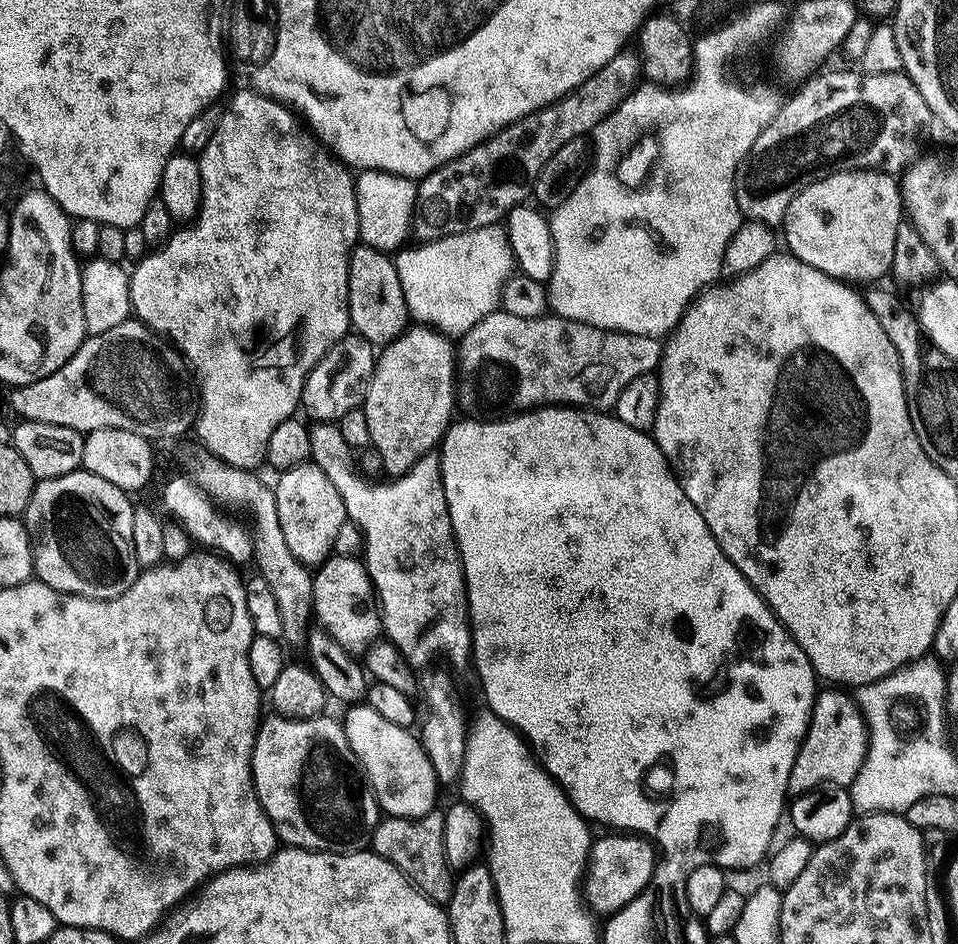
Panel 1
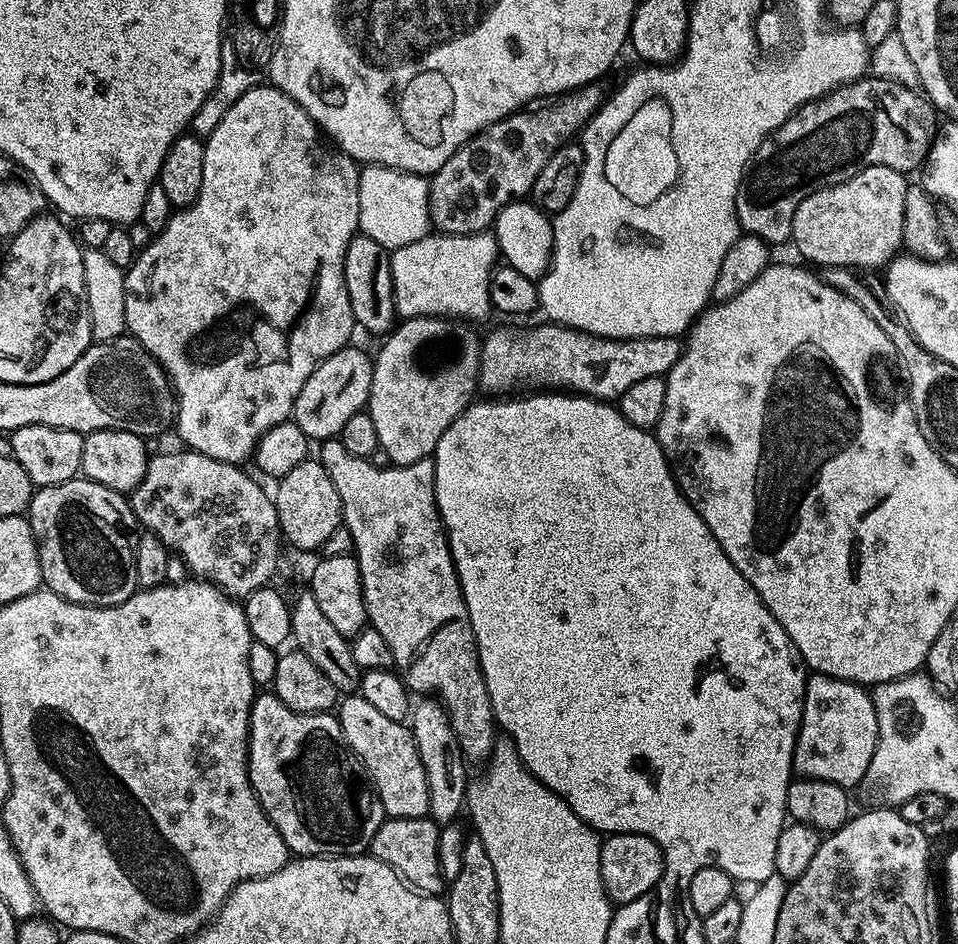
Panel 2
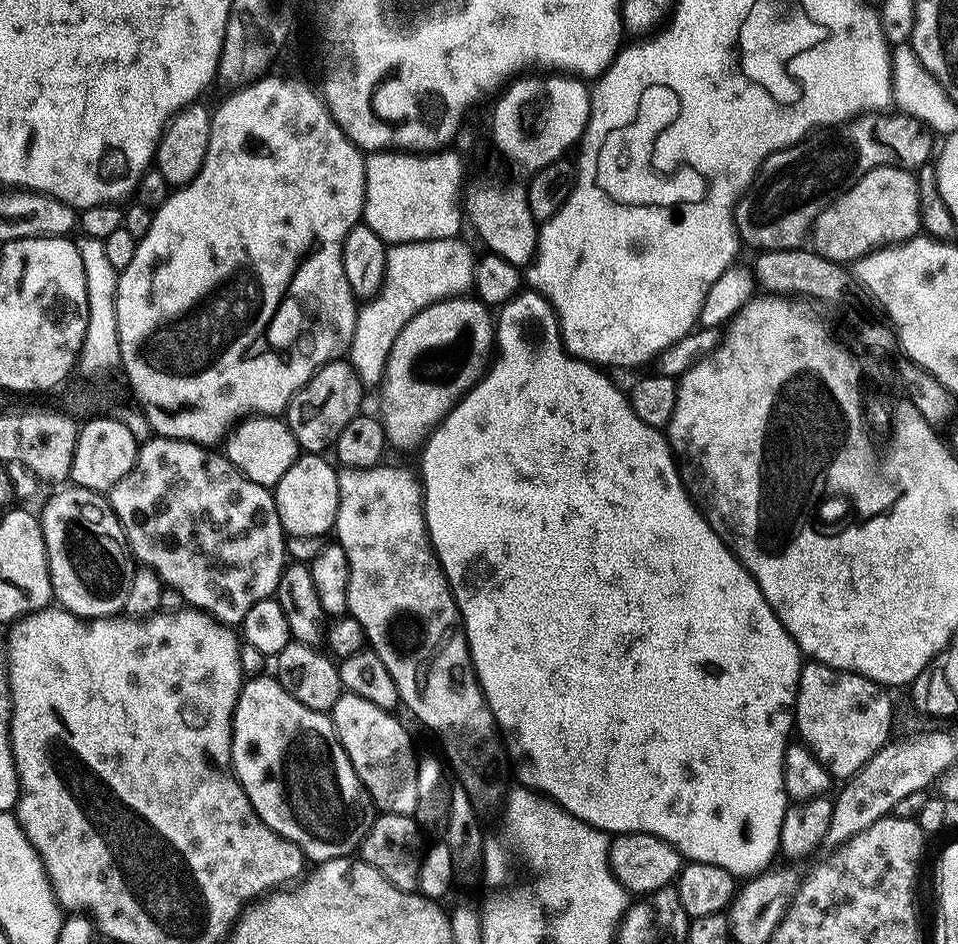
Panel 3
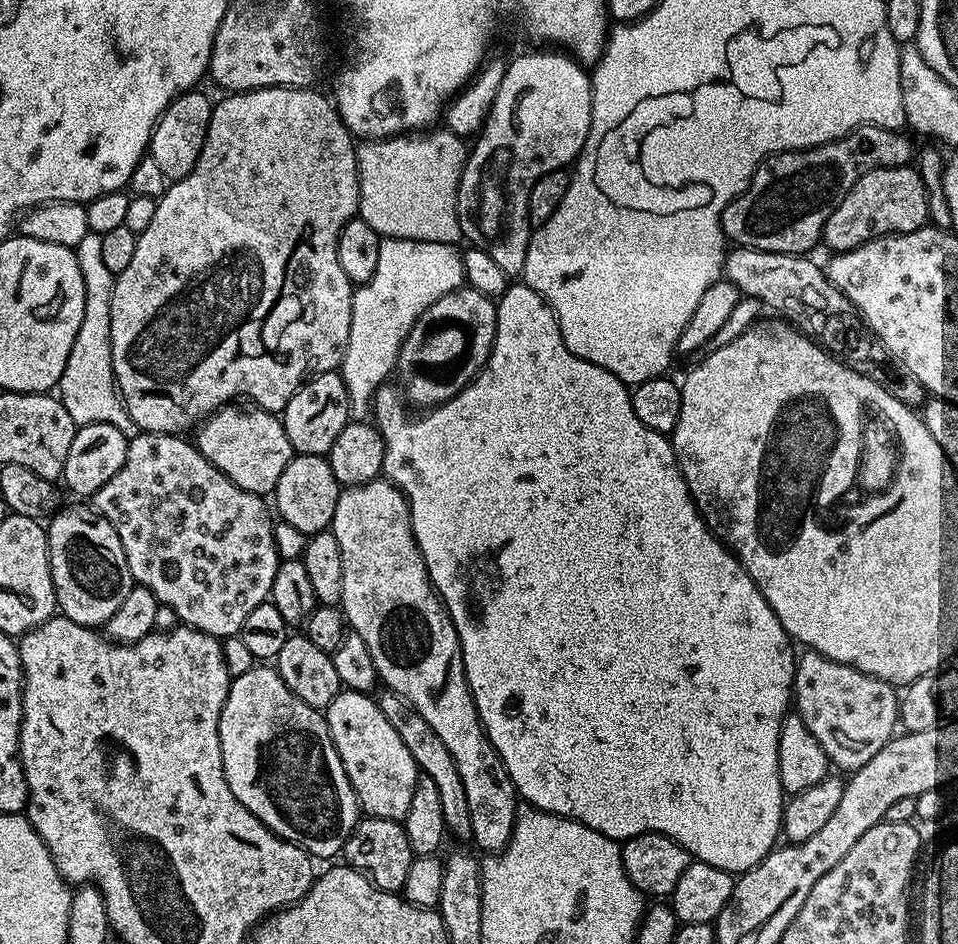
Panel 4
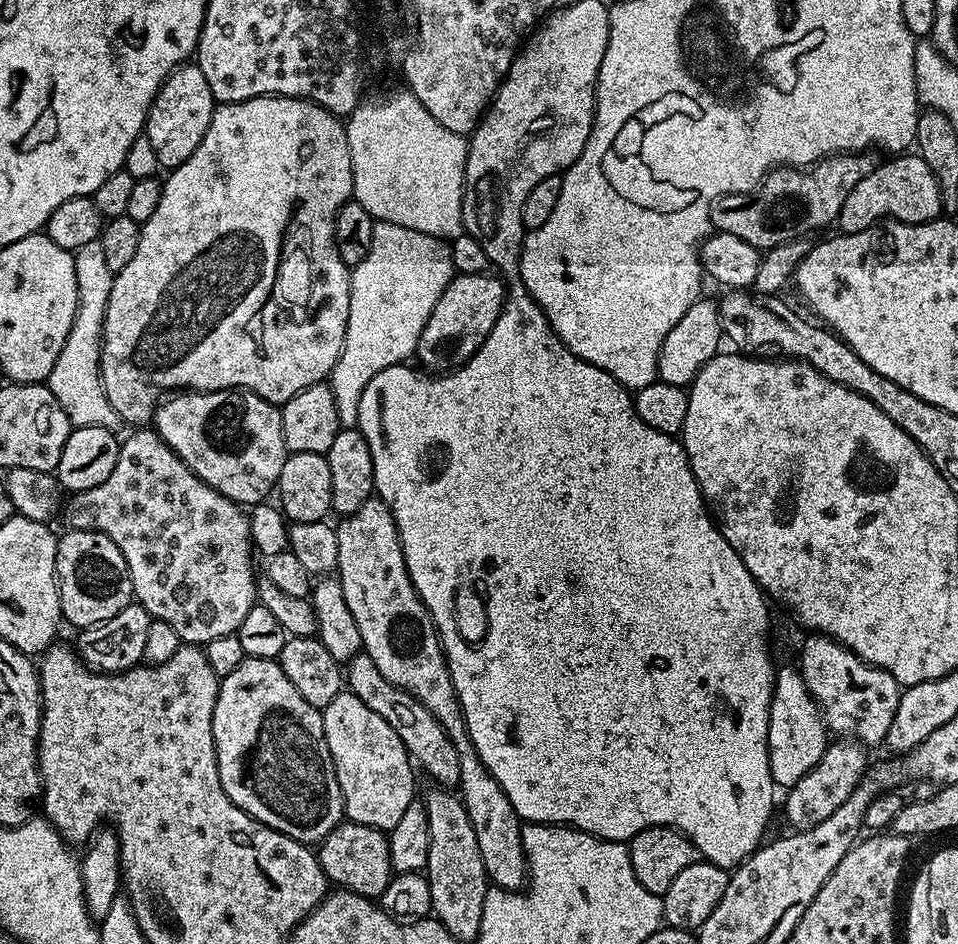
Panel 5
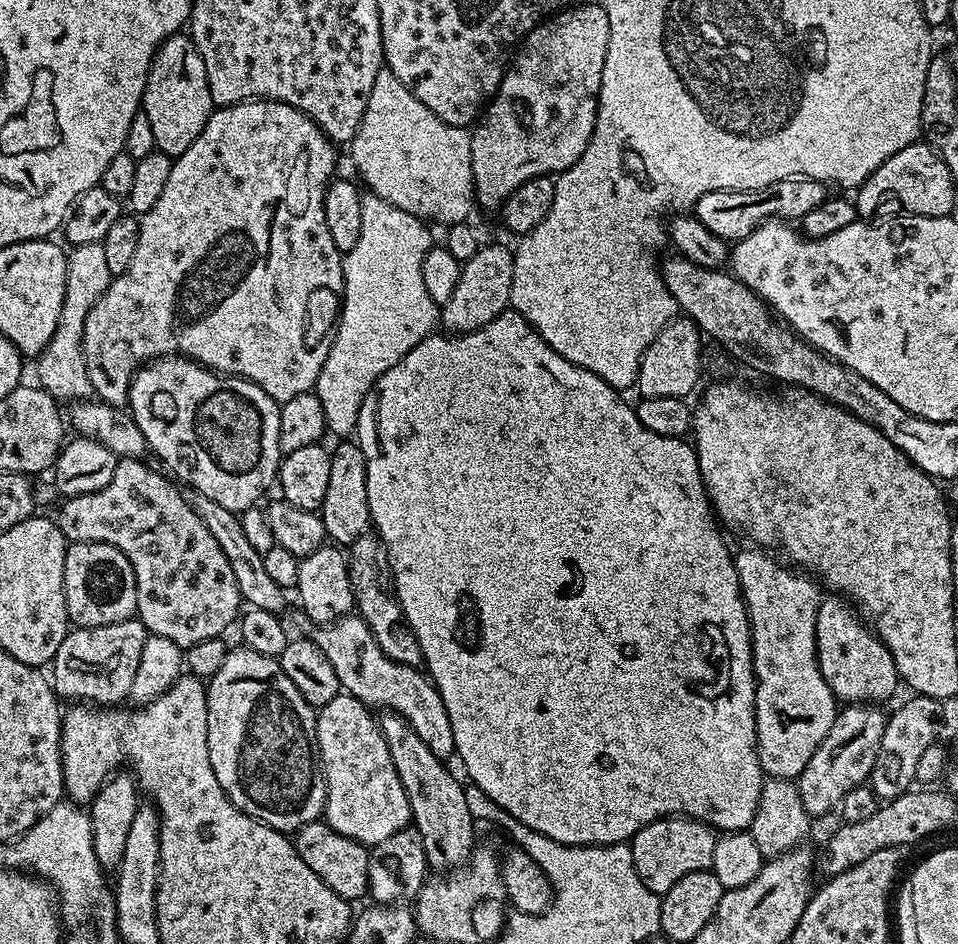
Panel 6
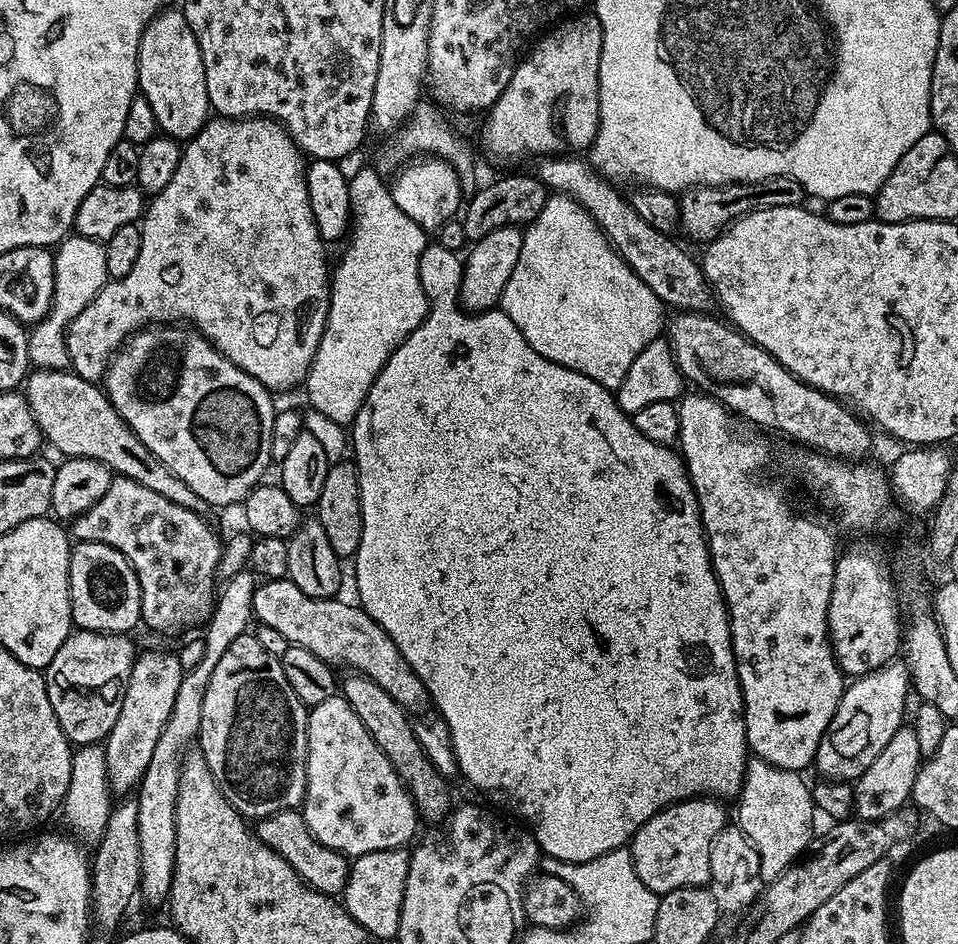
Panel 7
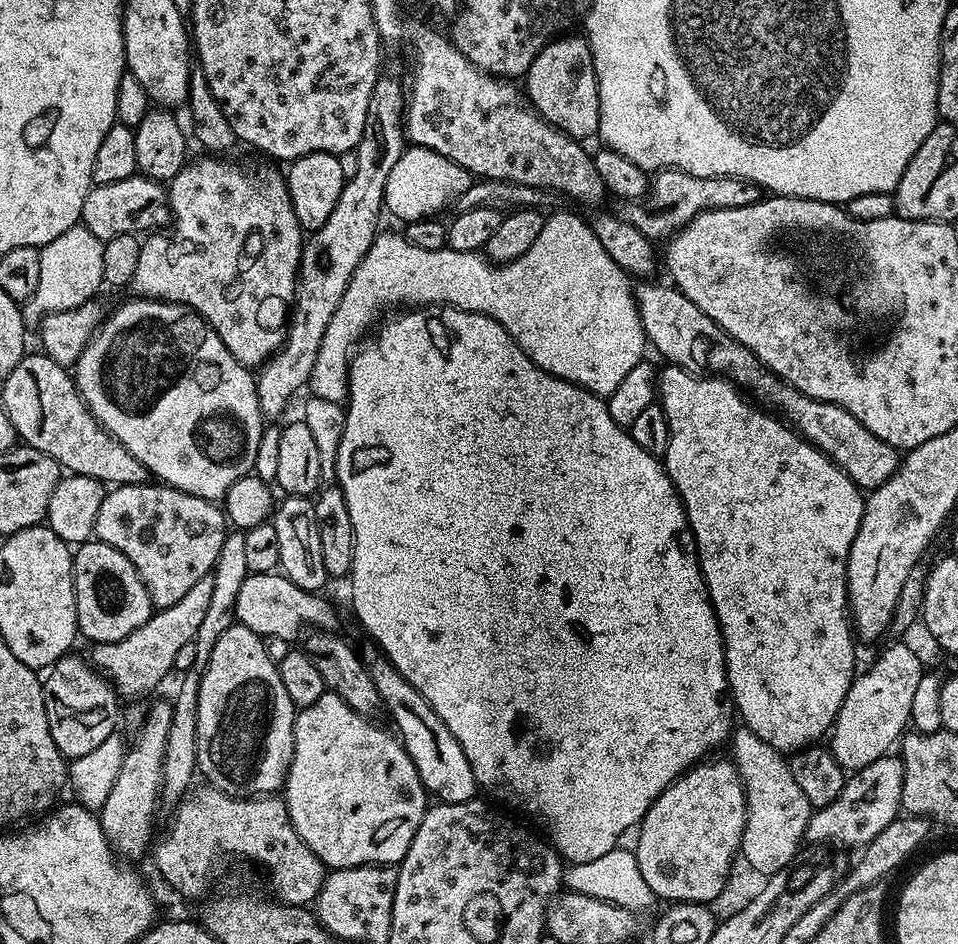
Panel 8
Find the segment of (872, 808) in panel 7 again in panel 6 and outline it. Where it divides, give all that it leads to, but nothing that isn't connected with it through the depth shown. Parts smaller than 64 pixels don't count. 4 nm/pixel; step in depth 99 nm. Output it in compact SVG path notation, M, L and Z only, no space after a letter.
M913 695L911 699L901 708L894 709L892 716L890 712L885 719L878 758L872 767L870 787L884 802L901 796L913 787L914 770L922 759L922 750L926 750L926 746L937 743L939 737L936 735L940 732L941 701L918 695Z

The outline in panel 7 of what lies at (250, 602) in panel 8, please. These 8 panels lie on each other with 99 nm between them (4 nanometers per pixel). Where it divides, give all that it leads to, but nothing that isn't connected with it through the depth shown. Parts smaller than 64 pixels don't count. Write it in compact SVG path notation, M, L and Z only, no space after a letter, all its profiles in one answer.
M265 579L256 585L252 615L260 624L278 630L278 634L282 634L282 638L286 638L289 645L302 646L302 650L310 650L310 654L318 654L318 658L322 658L327 664L333 666L341 664L342 667L348 668L344 670L351 670L357 676L365 676L378 682L378 686L382 686L382 690L386 690L386 694L390 694L390 698L394 698L394 702L401 704L409 713L415 714L420 711L423 713L425 711L423 708L429 707L430 704L428 691L426 686L422 686L422 678L414 674L410 662L402 658L402 650L394 646L390 634L386 634L386 630L382 630L382 626L378 626L378 622L374 622L374 618L370 618L370 614L366 614L359 603L347 604L346 601L340 599L310 598L310 594L302 594L302 590L298 590L298 586L294 586L292 580Z

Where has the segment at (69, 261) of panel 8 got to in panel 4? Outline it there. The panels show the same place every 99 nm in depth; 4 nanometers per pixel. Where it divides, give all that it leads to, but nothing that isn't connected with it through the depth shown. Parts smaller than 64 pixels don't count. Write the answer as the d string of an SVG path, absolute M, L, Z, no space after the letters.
M88 232L82 242L74 249L78 258L78 266L82 270L82 282L86 286L86 310L82 314L82 326L78 326L78 338L74 338L74 346L70 350L70 358L66 358L66 370L62 370L62 378L58 385L58 398L66 406L66 414L74 418L77 426L86 424L109 424L118 426L128 441L138 438L140 427L130 418L120 391L116 388L116 375L112 369L112 343L110 342L110 302L114 294L116 276L104 264L102 259L102 236L97 232Z

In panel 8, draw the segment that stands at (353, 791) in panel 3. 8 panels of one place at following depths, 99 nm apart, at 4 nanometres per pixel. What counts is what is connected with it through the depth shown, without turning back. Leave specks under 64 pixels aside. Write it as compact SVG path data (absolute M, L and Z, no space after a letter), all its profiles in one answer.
M239 622L232 623L218 642L214 644L213 652L210 654L209 664L204 669L200 678L200 689L198 690L198 726L196 727L196 766L199 775L205 776L207 783L213 788L222 790L227 796L267 796L276 794L284 787L284 779L288 777L288 767L292 765L294 754L294 726L296 725L296 704L290 702L290 694L286 694L286 686L282 686L282 678L276 669L277 661L266 654L264 640L254 630L242 626Z

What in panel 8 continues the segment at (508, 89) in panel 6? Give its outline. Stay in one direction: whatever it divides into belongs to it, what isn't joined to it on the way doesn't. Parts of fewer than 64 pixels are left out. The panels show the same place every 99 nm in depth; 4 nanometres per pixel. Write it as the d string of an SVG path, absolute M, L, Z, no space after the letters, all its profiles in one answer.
M564 34L555 40L549 40L548 44L544 49L538 54L538 58L534 58L534 62L530 66L530 70L526 73L526 95L528 98L528 103L540 113L541 116L545 118L550 118L552 123L556 125L557 128L564 129L569 136L573 136L575 140L583 141L584 136L595 137L600 130L600 95L598 94L598 78L596 77L596 71L594 70L594 58L592 57L592 51L588 45L587 39L583 35L580 36L568 36L572 34Z

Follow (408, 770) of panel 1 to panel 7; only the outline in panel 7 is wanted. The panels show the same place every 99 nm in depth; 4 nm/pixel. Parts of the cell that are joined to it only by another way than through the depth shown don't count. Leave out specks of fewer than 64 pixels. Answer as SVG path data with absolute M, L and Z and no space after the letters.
M343 695L326 698L326 702L311 705L308 713L308 781L302 805L304 821L322 846L349 858L370 854L374 850L405 847L416 832L418 813L412 795L394 770L390 758L382 754L378 742L370 738L370 730L362 726L362 718L354 714Z

